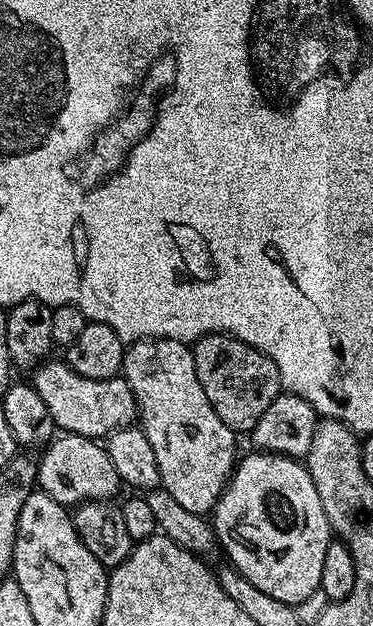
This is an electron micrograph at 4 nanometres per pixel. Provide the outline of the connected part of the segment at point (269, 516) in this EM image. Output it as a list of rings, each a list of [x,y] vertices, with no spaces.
[[[252,450],[249,453],[249,456],[241,455],[236,467],[232,469],[228,484],[222,490],[215,508],[210,513],[210,523],[213,530],[216,531],[219,551],[221,553],[224,551],[228,555],[227,563],[240,572],[242,578],[256,586],[261,592],[268,594],[270,598],[295,606],[306,602],[306,598],[310,598],[310,594],[320,591],[322,562],[326,558],[326,546],[333,543],[334,533],[326,518],[326,510],[322,510],[322,498],[318,498],[318,490],[314,490],[314,482],[310,478],[307,467],[301,461],[292,460],[289,456],[275,456],[272,452]]]

